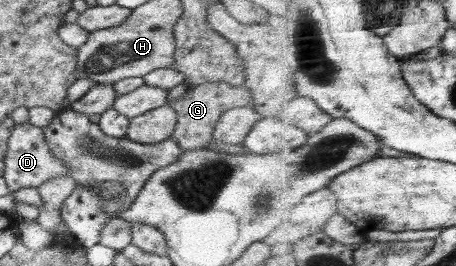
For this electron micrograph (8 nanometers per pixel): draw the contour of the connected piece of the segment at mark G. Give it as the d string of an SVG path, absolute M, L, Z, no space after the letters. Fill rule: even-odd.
M205 82L198 86L188 86L187 91L172 104L177 114L172 138L178 141L178 146L183 151L207 148L213 141L215 124L222 113L249 104L251 104L251 92L246 85L230 86L227 82Z

